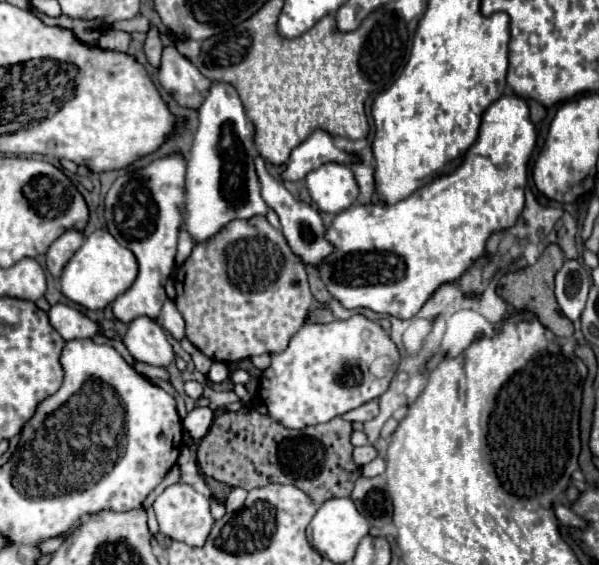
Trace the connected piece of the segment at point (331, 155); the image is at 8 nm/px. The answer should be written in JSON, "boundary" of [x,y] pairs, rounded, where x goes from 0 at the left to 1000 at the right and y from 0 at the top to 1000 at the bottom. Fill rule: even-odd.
{"boundary":[[[526,230],[506,255],[489,265],[489,283],[482,287],[472,315],[476,319],[503,319],[516,301],[533,297],[543,287],[563,287],[586,294],[603,287],[596,273],[576,269],[559,258],[559,244],[543,230]]]}

